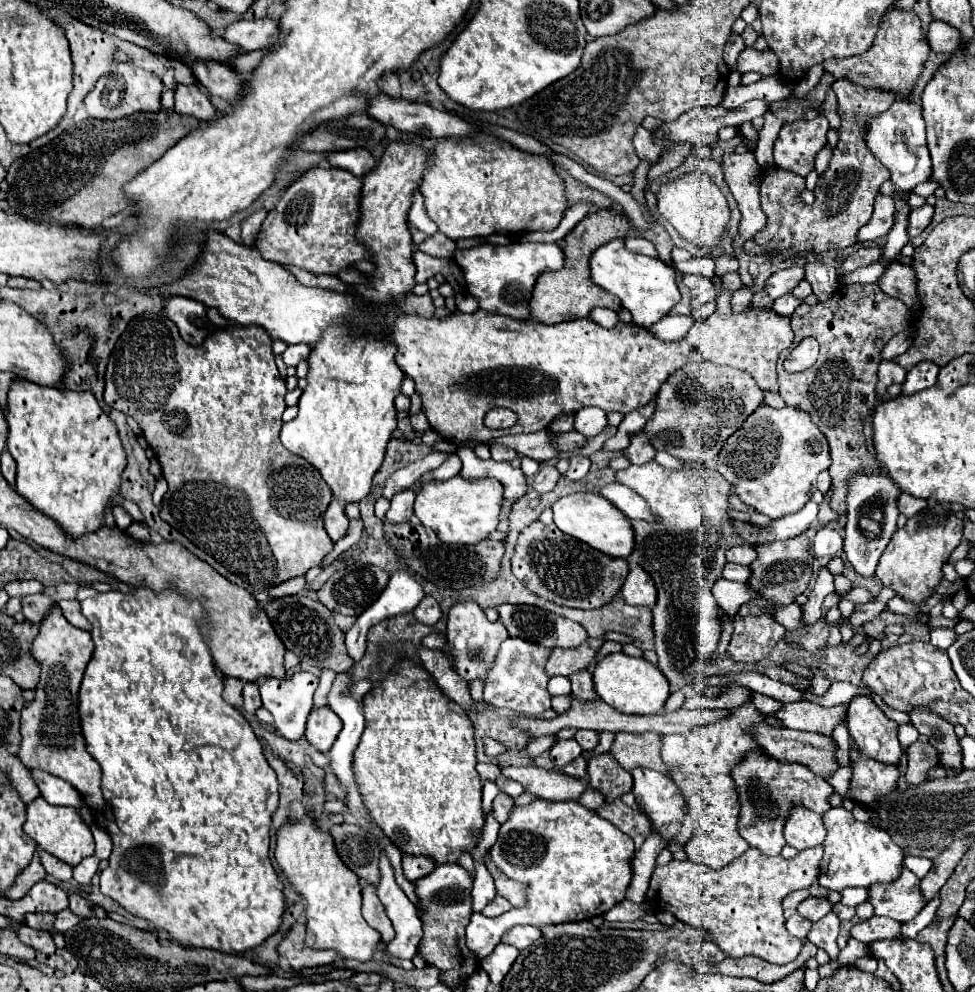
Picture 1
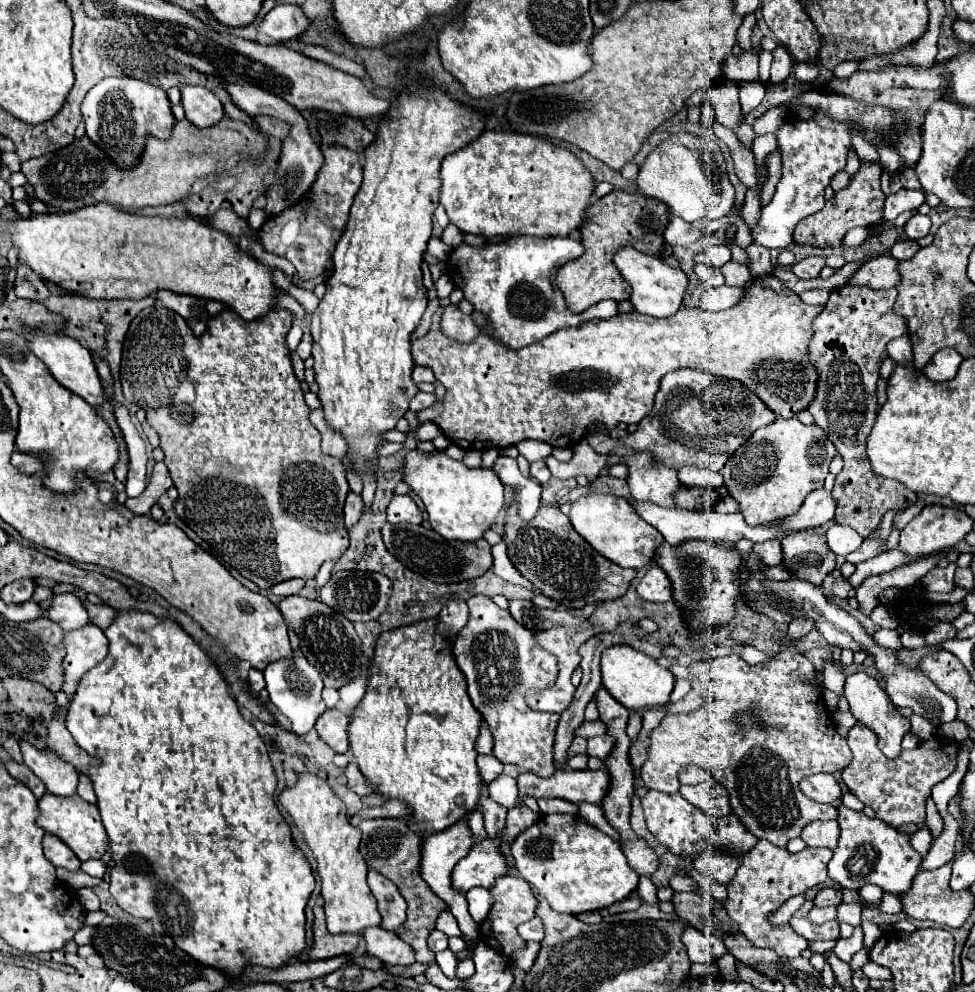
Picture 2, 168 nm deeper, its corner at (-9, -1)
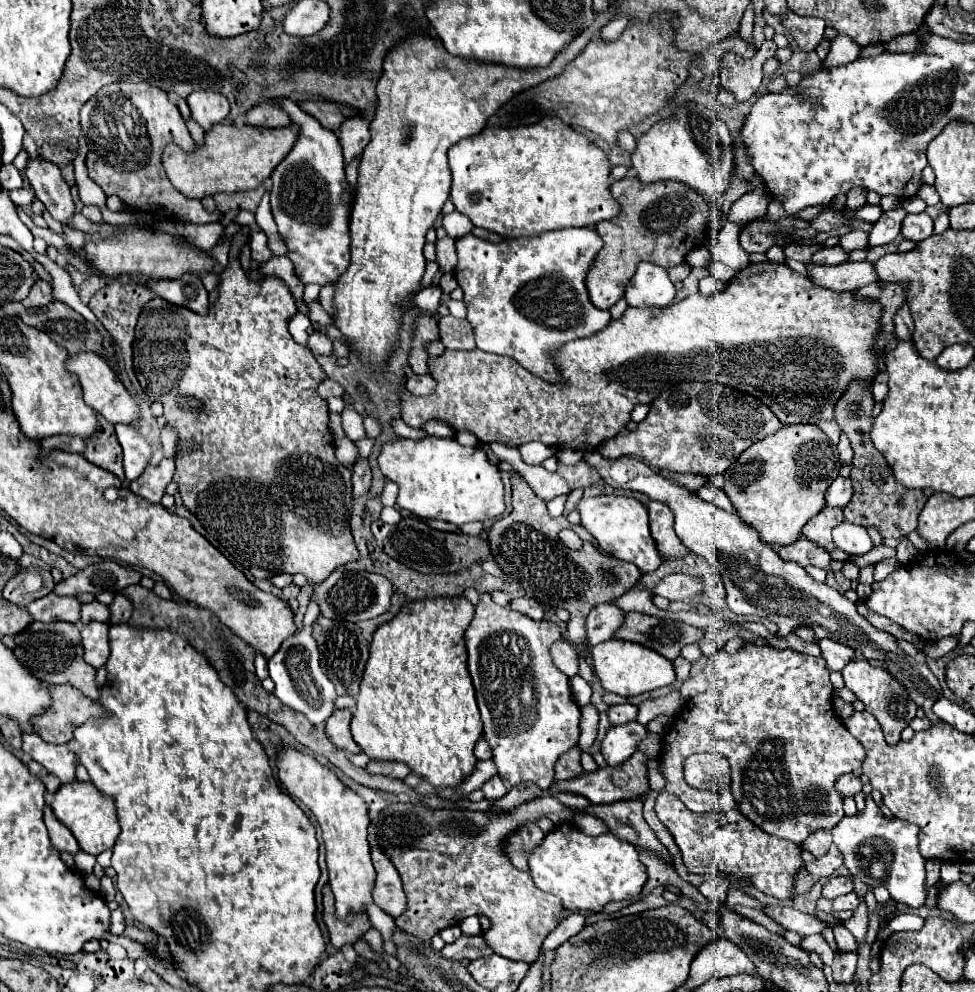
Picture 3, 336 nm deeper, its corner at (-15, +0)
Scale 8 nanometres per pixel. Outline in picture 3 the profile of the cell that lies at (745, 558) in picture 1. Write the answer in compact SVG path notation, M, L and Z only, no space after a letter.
M804 536L790 546L776 548L776 552L782 560L792 560L792 562L798 562L800 566L812 564L812 566L830 570L830 554L824 548L820 548L818 544L812 544L812 540L808 540Z

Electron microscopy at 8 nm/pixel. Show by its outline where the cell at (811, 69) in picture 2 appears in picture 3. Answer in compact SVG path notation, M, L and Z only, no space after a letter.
M836 36L830 42L830 52L828 52L824 64L830 68L848 64L860 56L860 50L862 48L858 44L852 44L852 40L848 40L848 36Z

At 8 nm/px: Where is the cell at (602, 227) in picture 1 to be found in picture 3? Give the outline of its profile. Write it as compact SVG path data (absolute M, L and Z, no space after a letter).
M622 178L616 180L612 184L612 194L614 198L620 202L622 210L616 218L612 220L604 220L600 224L596 224L596 230L600 232L602 240L604 240L604 248L598 252L588 276L586 276L586 288L590 294L590 300L596 308L600 310L610 310L622 296L624 296L624 284L630 280L630 276L634 274L636 266L646 260L646 262L656 262L662 268L672 268L684 262L684 256L698 246L706 246L708 244L708 228L720 220L718 216L718 208L712 206L704 200L704 196L696 196L696 192L692 192L692 188L688 188L686 184L676 184L676 180L658 180L658 184L640 184L638 178Z

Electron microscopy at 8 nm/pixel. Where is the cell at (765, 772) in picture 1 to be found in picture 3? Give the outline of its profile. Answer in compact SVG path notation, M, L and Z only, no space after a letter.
M748 642L742 650L738 650L734 656L726 654L726 652L718 652L714 656L714 666L708 670L708 690L704 694L696 694L694 698L686 700L682 704L682 708L678 710L678 714L672 718L668 730L664 734L664 754L662 754L662 760L660 760L660 768L664 772L664 778L666 778L666 790L676 794L685 806L693 812L724 812L723 796L716 794L710 790L698 790L688 786L684 782L684 760L690 756L690 754L698 754L698 752L720 752L724 754L726 758L730 758L730 764L732 764L732 794L734 794L734 800L740 808L740 812L752 820L756 826L760 826L764 832L772 834L772 836L778 836L778 838L786 838L786 840L794 840L796 844L802 844L806 840L806 836L814 830L832 830L842 818L844 818L844 810L842 810L842 802L844 802L844 796L834 788L838 776L842 774L850 774L854 770L858 770L864 762L864 746L844 728L844 724L840 722L838 714L834 712L832 708L832 684L830 684L830 672L824 664L822 658L818 656L808 656L808 654L800 654L800 652L794 652L794 650L776 650L772 646L756 646L754 642Z

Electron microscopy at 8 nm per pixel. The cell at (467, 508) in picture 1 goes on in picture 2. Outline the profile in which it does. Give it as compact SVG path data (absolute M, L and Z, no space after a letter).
M410 451L406 455L404 481L422 499L430 527L446 539L478 541L492 527L504 507L504 485L492 469L468 469L462 461L450 459L444 451L432 455Z

